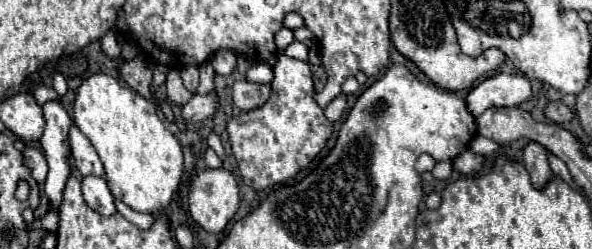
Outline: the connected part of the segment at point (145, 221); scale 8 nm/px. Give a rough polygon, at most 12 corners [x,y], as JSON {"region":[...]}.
{"region":[[116,199],[116,209],[124,219],[140,229],[150,229],[154,217],[138,213]]}

